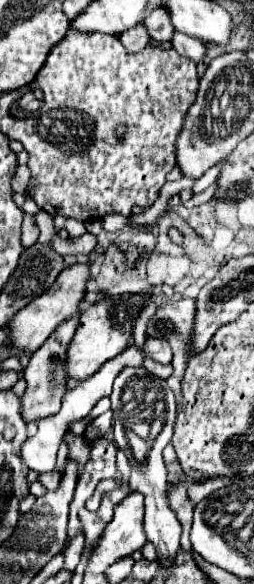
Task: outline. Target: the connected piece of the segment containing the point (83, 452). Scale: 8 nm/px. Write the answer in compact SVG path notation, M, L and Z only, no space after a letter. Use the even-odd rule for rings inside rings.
M70 429L66 431L64 441L68 443L68 449L70 449L68 461L76 461L76 465L80 465L80 469L84 469L84 465L86 465L88 459L90 459L92 443L84 437L84 433L82 433L82 435L74 435Z

